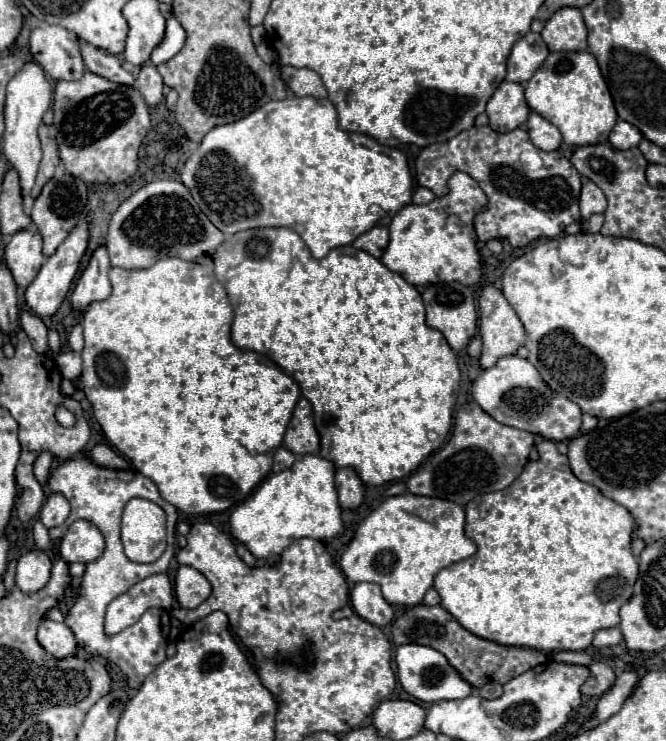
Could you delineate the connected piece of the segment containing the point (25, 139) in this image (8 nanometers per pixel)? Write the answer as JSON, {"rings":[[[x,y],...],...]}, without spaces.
{"rings":[[[26,61],[24,67],[14,73],[14,77],[8,81],[6,87],[6,103],[4,103],[6,131],[2,137],[2,155],[10,161],[14,169],[18,169],[24,195],[28,195],[36,179],[38,163],[42,157],[38,125],[42,123],[42,115],[46,113],[46,109],[52,105],[52,95],[54,95],[52,85],[48,83],[44,69],[36,61]]]}

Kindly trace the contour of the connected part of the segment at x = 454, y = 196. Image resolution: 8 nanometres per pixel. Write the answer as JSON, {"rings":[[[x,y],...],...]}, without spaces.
{"rings":[[[456,171],[448,179],[446,195],[436,197],[426,205],[410,203],[396,213],[390,223],[390,243],[382,255],[382,263],[414,287],[450,281],[476,285],[482,277],[482,255],[476,247],[474,217],[484,209],[488,209],[486,193],[468,173]]]}

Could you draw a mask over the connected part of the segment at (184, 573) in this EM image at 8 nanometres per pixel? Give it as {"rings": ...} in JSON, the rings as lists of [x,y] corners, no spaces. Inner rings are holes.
{"rings":[[[180,567],[176,575],[176,599],[184,609],[196,609],[212,593],[206,577],[194,567]]]}

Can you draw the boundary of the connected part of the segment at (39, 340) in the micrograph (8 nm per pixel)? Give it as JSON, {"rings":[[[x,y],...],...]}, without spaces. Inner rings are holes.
{"rings":[[[22,311],[22,313],[20,313],[20,325],[22,325],[22,329],[28,333],[28,337],[30,337],[32,345],[34,345],[34,349],[36,349],[38,353],[52,353],[52,351],[48,349],[48,343],[46,343],[46,333],[48,333],[48,329],[46,329],[46,325],[42,323],[42,319],[40,319],[38,315],[34,315],[34,313],[30,313],[30,311]]]}

